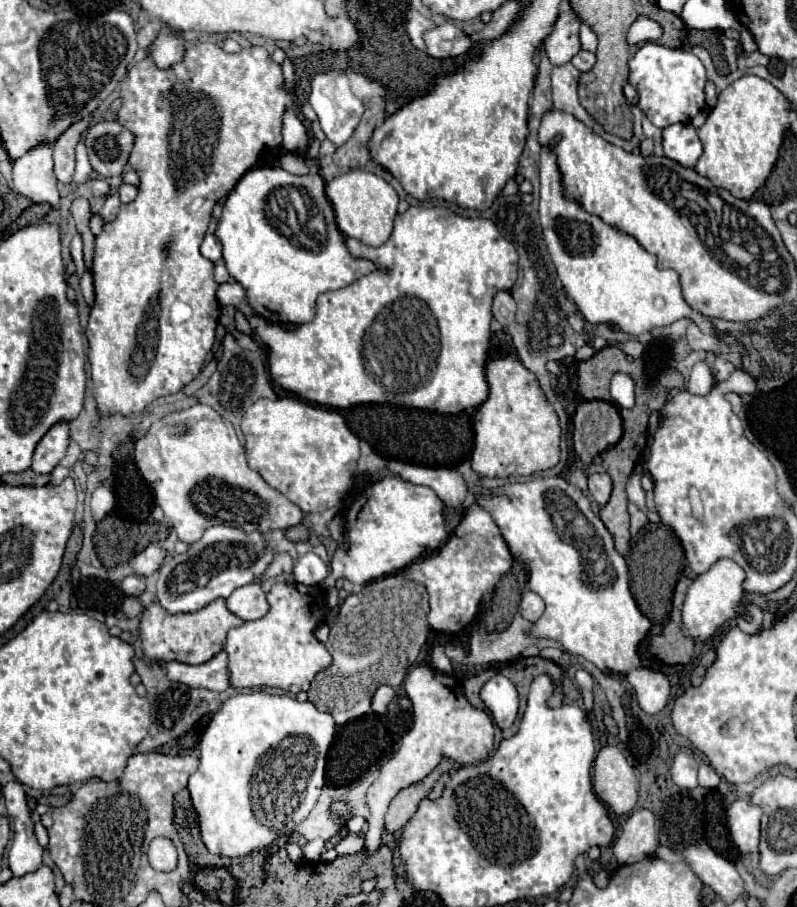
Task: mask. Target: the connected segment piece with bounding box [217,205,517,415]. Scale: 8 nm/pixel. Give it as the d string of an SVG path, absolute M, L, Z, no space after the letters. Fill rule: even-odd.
M415 205L409 207L405 213L399 213L395 219L395 229L393 235L389 237L387 243L383 243L381 247L369 247L357 239L347 239L347 249L353 255L365 255L367 259L371 259L375 263L375 271L357 279L355 283L337 289L337 291L327 291L321 293L317 299L317 315L311 323L299 325L293 331L287 331L283 327L279 327L277 323L269 323L265 319L261 319L259 315L255 315L255 311L249 307L247 295L243 291L243 287L239 283L223 283L217 291L217 299L219 303L225 305L233 305L237 309L241 309L249 323L251 329L255 331L255 335L269 347L269 373L275 379L275 383L279 383L283 389L297 393L301 399L307 399L311 403L319 403L319 405L327 405L331 409L347 409L351 405L359 405L359 403L391 403L391 405L403 405L403 407L415 407L415 409L429 409L429 411L437 411L437 413L445 413L445 415L453 415L459 413L467 407L479 407L485 401L485 395L489 393L487 389L487 381L485 381L485 361L487 361L487 351L489 351L489 323L491 323L491 303L497 291L501 289L511 289L517 281L517 249L513 247L513 243L509 243L507 239L503 239L503 235L497 231L497 225L491 219L485 217L461 217L455 211L451 211L445 205L433 205L433 207L425 207L425 205Z

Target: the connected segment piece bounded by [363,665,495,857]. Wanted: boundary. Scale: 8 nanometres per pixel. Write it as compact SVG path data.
M417 665L405 679L407 697L413 703L413 727L403 735L391 756L380 767L379 779L367 791L367 803L371 807L371 817L367 819L369 827L365 837L365 857L371 857L381 847L381 833L385 829L383 817L387 813L389 801L397 795L401 787L421 781L429 775L443 757L449 757L461 765L473 765L483 761L493 749L495 727L491 717L477 707L471 707L463 697L459 681L453 675L445 675L429 665Z

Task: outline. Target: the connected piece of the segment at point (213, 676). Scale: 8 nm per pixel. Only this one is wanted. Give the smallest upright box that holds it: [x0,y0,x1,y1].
[163,653,229,691]

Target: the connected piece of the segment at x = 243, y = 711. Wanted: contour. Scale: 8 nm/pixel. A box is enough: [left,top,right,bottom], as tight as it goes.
[187,691,337,859]

